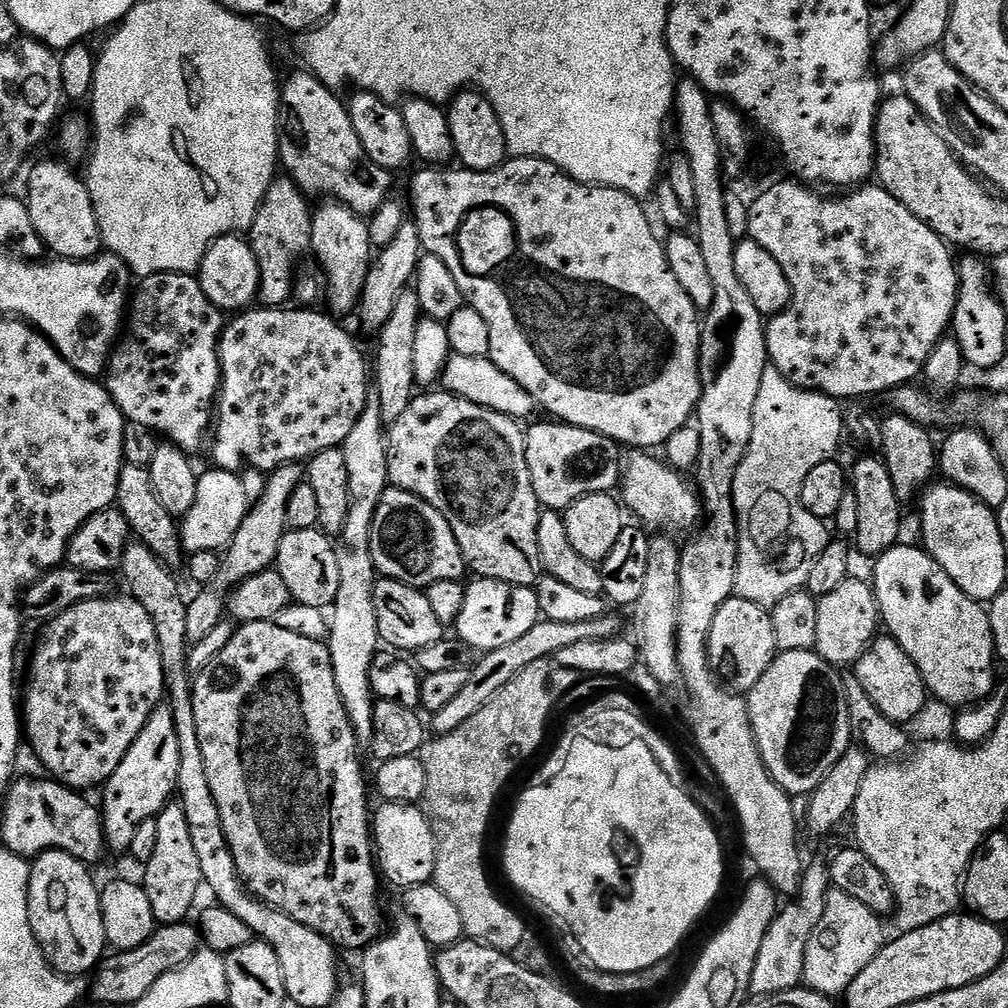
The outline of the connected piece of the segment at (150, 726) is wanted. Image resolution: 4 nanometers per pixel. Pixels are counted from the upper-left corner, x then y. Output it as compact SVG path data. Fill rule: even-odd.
M161 706L154 710L154 714L150 714L142 734L138 734L134 746L130 746L126 758L122 758L122 766L118 766L118 770L114 770L112 777L103 785L104 842L111 851L113 848L116 852L127 853L132 847L138 826L160 815L177 791L179 769L180 751L174 714L171 707Z

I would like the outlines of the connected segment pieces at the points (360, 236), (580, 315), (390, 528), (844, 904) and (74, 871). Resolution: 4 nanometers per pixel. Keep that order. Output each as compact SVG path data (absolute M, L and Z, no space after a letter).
M339 202L325 203L325 208L317 207L312 217L312 247L311 251L316 252L316 260L320 263L322 271L328 275L328 284L326 280L326 300L328 296L327 311L333 317L344 318L357 311L360 307L360 298L364 294L368 270L372 266L374 259L374 247L372 248L372 232L368 229L369 221L356 215L356 211L348 208Z
M517 156L504 161L502 166L498 166L494 170L486 170L485 172L471 172L469 168L460 166L445 167L441 170L436 166L421 167L421 172L412 180L412 212L414 223L418 234L420 235L421 249L429 256L437 256L442 258L442 262L446 262L446 270L450 270L450 274L454 274L454 282L458 282L458 290L462 290L467 307L478 310L478 314L482 314L482 318L486 321L486 327L490 330L490 350L488 351L488 359L494 362L494 366L498 366L498 370L502 370L502 374L510 374L510 378L514 378L514 382L518 382L518 386L522 386L522 390L526 390L526 394L530 394L530 398L534 398L537 409L549 412L549 417L555 418L561 424L569 424L575 428L585 428L586 430L594 430L600 432L606 438L616 441L621 446L629 444L632 450L656 450L668 443L668 439L683 428L685 424L693 419L694 413L700 407L700 330L702 327L701 313L694 306L694 302L690 302L690 294L686 294L686 290L682 290L682 286L678 282L678 278L674 278L674 270L670 270L670 262L664 253L664 244L662 240L656 237L656 232L652 229L652 224L648 221L648 216L644 213L644 208L637 197L623 192L617 188L598 188L586 184L579 184L574 178L570 178L558 166L554 166L545 160L539 160L537 156Z
M389 487L378 502L370 538L374 566L381 577L427 590L434 582L463 581L466 565L464 555L450 530L450 522L442 518L430 502L401 488Z
M829 891L826 910L822 914L822 922L810 934L810 942L806 946L806 966L803 983L813 992L824 996L839 997L874 962L880 949L886 943L881 917L875 916L870 906L862 906L858 898L850 898L850 894Z
M44 852L31 861L32 873L28 879L28 917L32 933L44 951L52 968L62 976L80 978L83 972L91 973L105 959L108 939L106 926L102 926L100 888L91 876L89 865L83 864L65 852Z

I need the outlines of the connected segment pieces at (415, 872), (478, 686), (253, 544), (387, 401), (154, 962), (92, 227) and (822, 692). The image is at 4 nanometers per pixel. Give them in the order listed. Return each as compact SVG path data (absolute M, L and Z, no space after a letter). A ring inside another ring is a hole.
M384 802L379 806L381 808L377 812L375 809L370 820L374 860L379 875L387 883L389 880L397 890L429 883L436 874L436 839L427 815L419 807L410 804Z
M611 614L596 616L592 620L577 624L541 619L540 623L535 624L527 634L522 634L522 638L510 642L510 646L502 646L493 652L485 652L475 661L474 667L466 678L466 686L462 686L460 693L447 706L442 706L442 710L431 713L431 731L433 728L433 733L436 736L445 736L458 730L458 726L462 726L462 722L466 722L466 718L472 718L474 714L478 714L478 710L482 710L482 706L490 703L497 692L502 691L519 672L526 670L526 666L539 660L554 658L558 654L558 650L566 650L566 646L574 646L574 642L609 640L620 631L619 618L611 616Z
M287 464L267 477L265 492L260 500L255 501L249 507L248 516L234 534L232 543L223 553L214 583L207 590L197 591L200 593L188 600L186 638L189 645L202 642L202 638L206 638L206 634L210 634L210 630L214 630L214 626L222 623L226 616L226 597L232 589L237 588L242 582L254 578L254 574L269 571L275 565L278 546L282 542L285 532L289 531L286 506L290 502L290 494L294 494L294 490L301 482L302 472L295 464Z
M405 290L394 306L394 314L390 314L390 322L386 322L378 333L377 340L380 341L376 344L376 364L374 360L374 398L380 404L380 413L388 426L406 414L406 406L410 406L418 392L414 378L414 338L418 335L421 319L418 294L415 290Z
M181 922L157 927L155 934L146 942L142 942L142 946L129 952L116 952L109 955L95 969L91 977L93 978L92 1000L96 1004L134 1006L163 975L172 969L182 967L201 948L201 931L195 923Z
M44 160L32 172L26 195L30 222L42 238L45 249L62 260L92 260L101 255L102 241L88 185L62 164Z
M815 651L781 652L772 661L766 674L762 674L759 682L747 693L748 713L752 719L760 757L774 782L778 782L780 789L793 797L813 793L853 743L854 729L846 706L844 682L841 673L836 672L839 671L817 656Z

